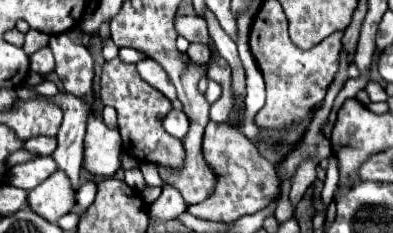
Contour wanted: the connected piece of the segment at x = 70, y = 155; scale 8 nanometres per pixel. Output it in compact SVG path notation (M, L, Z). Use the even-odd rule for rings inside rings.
M26 84L17 89L18 98L22 100L38 98L57 104L63 110L63 126L57 134L57 150L51 154L59 170L67 172L73 188L79 188L79 168L83 160L83 136L87 130L87 116L93 108L85 98L79 98L71 92L59 92L55 96L36 95L32 86Z

